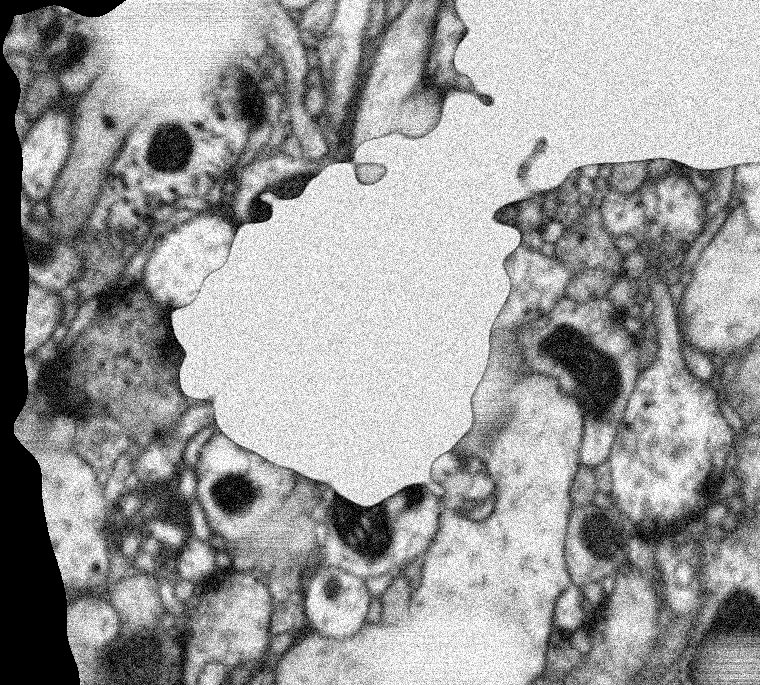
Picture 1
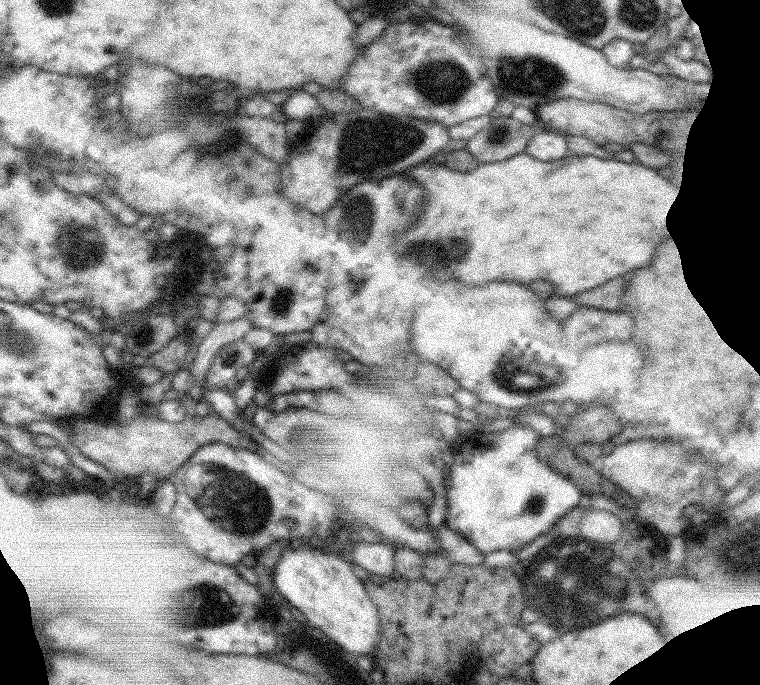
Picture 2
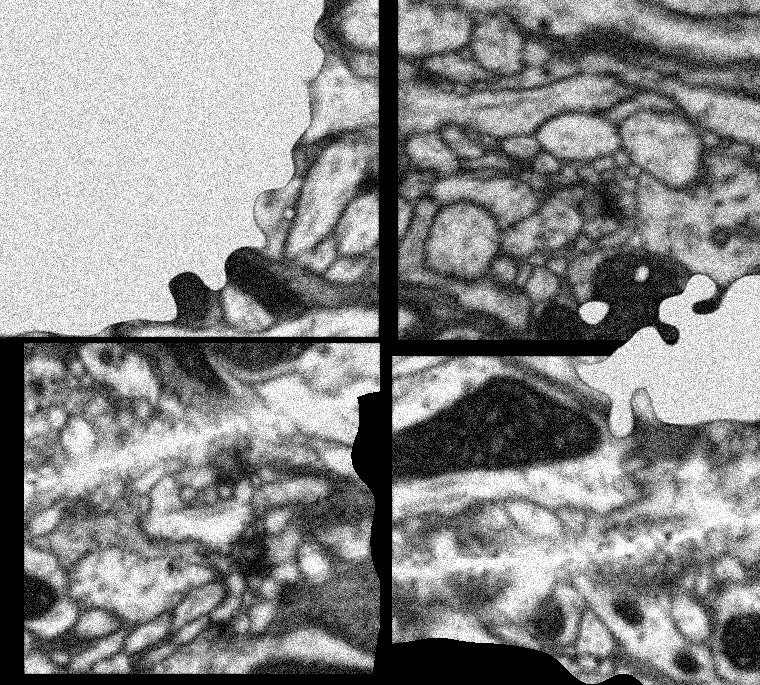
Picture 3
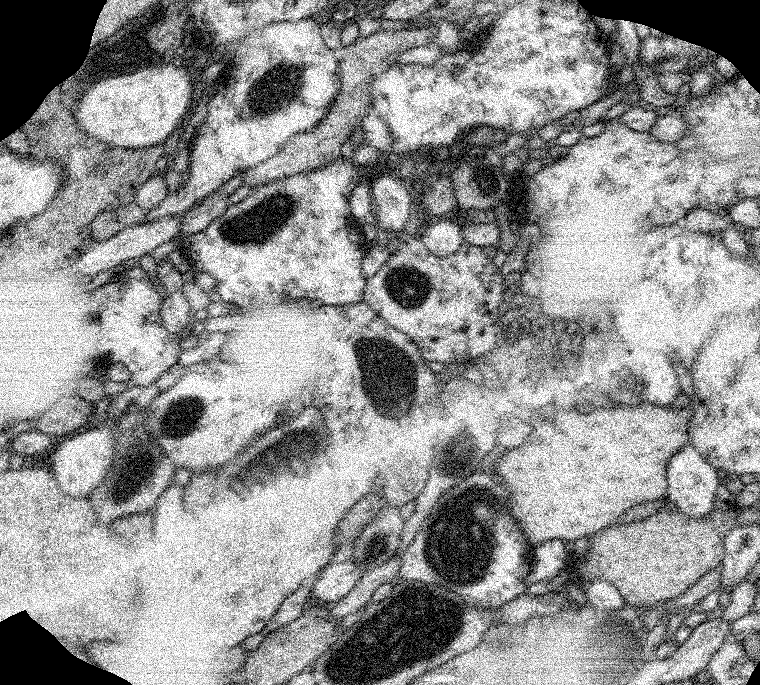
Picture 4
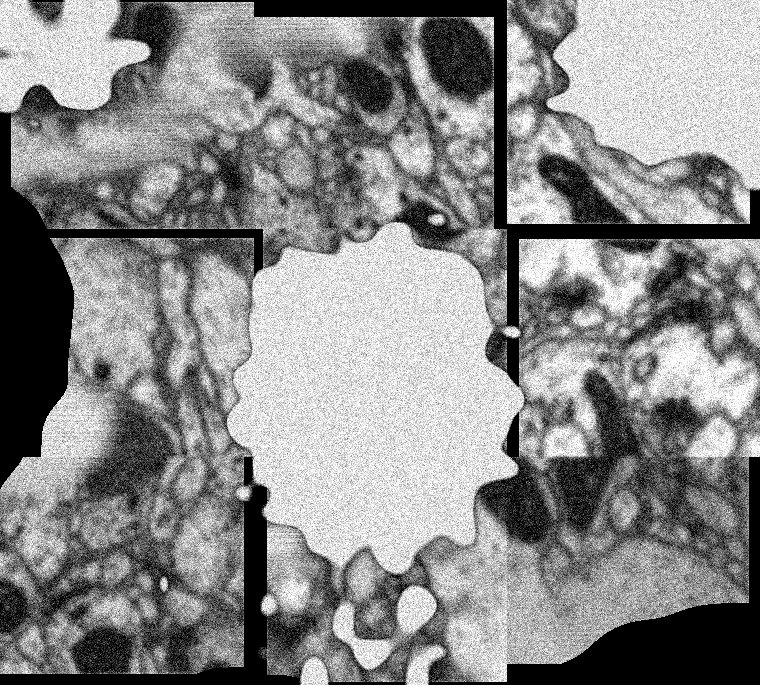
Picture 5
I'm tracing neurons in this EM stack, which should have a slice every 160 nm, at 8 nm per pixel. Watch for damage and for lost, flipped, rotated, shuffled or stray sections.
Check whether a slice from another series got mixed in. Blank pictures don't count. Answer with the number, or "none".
3

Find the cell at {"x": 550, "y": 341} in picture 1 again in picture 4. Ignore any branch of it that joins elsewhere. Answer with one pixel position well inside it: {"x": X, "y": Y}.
{"x": 463, "y": 437}

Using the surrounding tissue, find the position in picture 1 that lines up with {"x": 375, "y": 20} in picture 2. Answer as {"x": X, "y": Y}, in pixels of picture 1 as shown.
{"x": 723, "y": 395}

